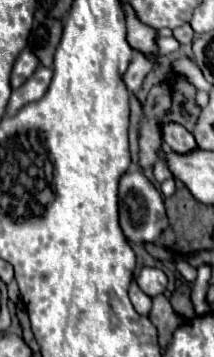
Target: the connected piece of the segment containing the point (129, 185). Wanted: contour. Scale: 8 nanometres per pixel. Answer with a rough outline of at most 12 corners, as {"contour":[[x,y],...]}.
{"contour":[[140,170],[122,176],[120,226],[136,244],[168,228],[164,198]]}

